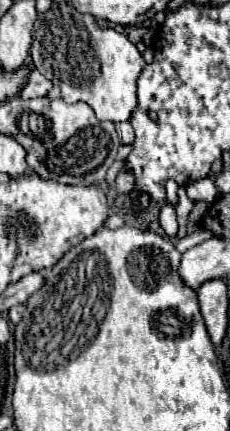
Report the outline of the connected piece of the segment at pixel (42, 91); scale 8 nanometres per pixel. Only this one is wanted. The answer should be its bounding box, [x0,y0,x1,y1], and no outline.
[21,70,51,100]

